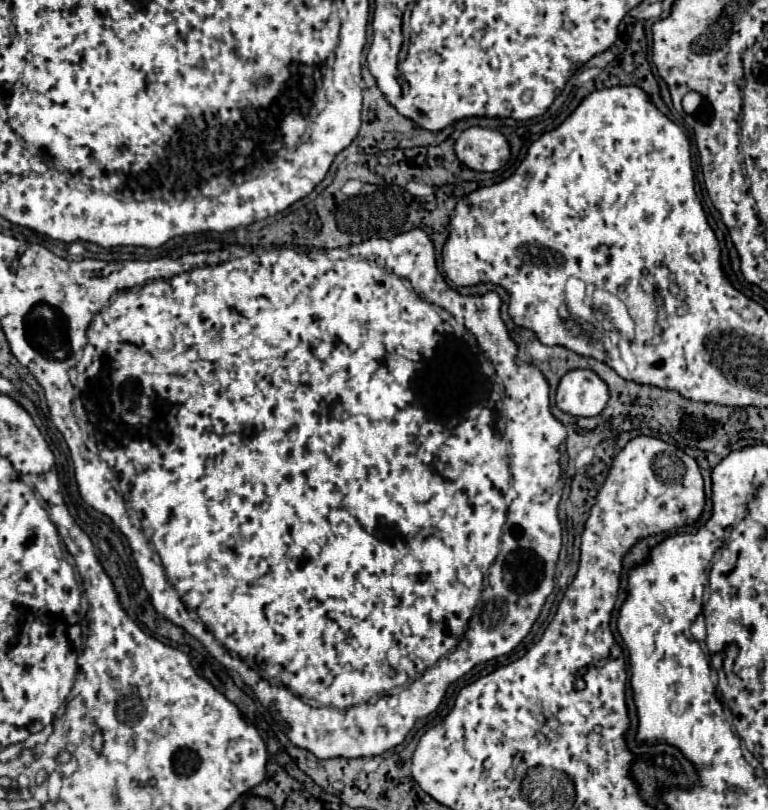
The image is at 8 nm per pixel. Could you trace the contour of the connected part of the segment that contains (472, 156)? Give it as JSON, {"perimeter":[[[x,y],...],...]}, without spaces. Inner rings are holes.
{"perimeter":[[[472,126],[460,132],[454,152],[462,164],[480,172],[494,172],[510,158],[510,146],[498,130]]]}

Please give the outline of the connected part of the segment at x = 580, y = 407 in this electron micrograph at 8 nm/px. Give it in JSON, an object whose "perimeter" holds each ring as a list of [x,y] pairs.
{"perimeter":[[[592,370],[566,372],[556,390],[556,406],[572,416],[598,416],[608,398],[606,384]]]}

